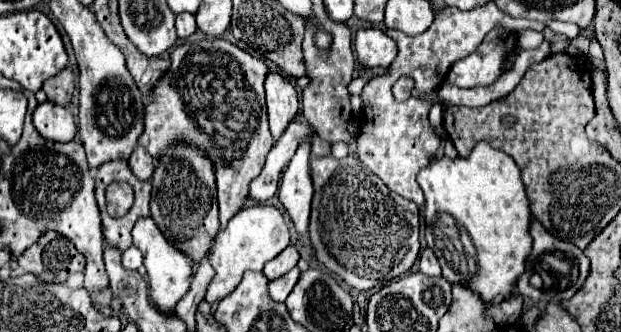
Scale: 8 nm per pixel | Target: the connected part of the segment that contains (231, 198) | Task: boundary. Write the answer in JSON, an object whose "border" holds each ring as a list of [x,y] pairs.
{"border":[[[217,37],[217,39],[201,39],[197,43],[183,43],[173,49],[171,65],[161,75],[161,79],[153,85],[143,113],[145,129],[137,139],[137,145],[147,149],[147,153],[157,161],[161,153],[175,145],[195,147],[197,151],[207,153],[213,159],[217,191],[219,191],[219,219],[221,227],[243,207],[247,199],[249,181],[259,175],[263,167],[263,159],[275,143],[269,123],[267,123],[267,109],[265,109],[265,91],[263,81],[267,75],[265,61],[249,55],[245,49]]]}

